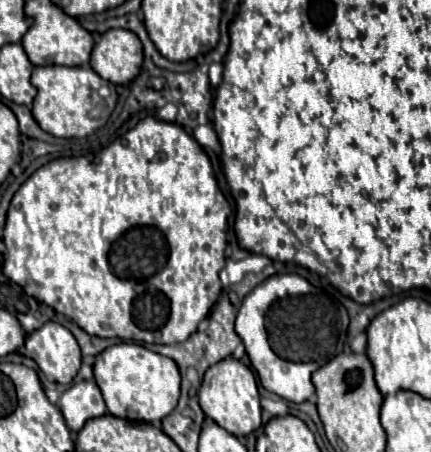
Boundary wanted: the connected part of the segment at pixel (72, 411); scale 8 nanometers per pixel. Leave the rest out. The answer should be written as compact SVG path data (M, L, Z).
M82 380L70 386L56 402L60 408L66 426L74 432L78 432L86 420L104 416L106 414L106 404L102 400L100 388L92 380Z

